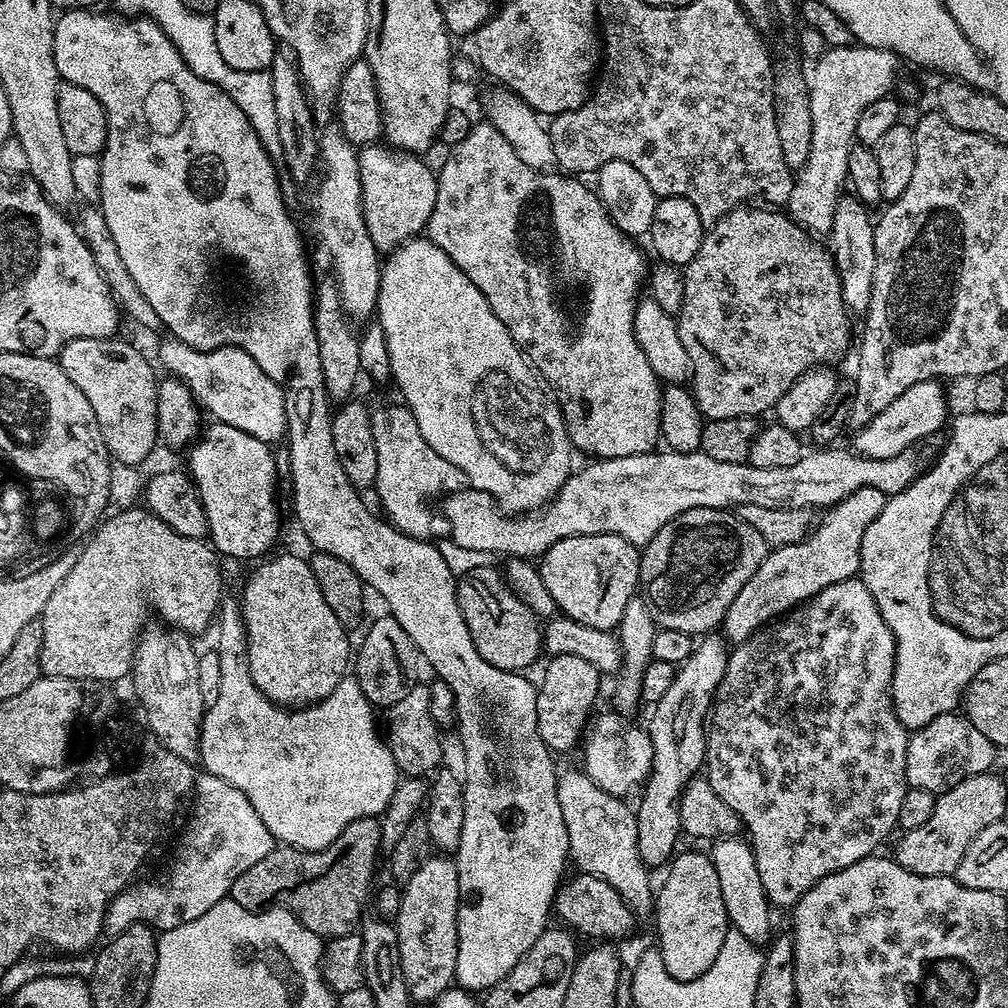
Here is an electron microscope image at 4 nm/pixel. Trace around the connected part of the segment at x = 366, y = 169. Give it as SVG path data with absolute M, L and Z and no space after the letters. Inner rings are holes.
M378 142L365 145L358 155L366 228L377 251L386 254L427 227L437 201L438 178L421 157Z

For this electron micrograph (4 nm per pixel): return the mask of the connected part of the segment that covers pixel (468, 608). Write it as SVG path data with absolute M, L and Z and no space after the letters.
M489 566L470 570L456 581L456 601L458 610L462 610L462 618L466 622L466 630L470 630L470 638L474 638L474 646L490 666L507 672L523 673L539 656L542 656L542 624L538 617L520 601L505 583L501 569Z

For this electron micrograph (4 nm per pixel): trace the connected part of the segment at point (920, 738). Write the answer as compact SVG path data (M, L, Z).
M959 711L947 712L934 722L926 722L926 726L915 729L908 737L906 746L906 778L908 779L909 788L917 788L933 794L939 794L958 786L958 782L966 782L966 778L974 778L974 774L982 774L993 767L992 763L996 760L998 749L996 745L970 722L968 717Z

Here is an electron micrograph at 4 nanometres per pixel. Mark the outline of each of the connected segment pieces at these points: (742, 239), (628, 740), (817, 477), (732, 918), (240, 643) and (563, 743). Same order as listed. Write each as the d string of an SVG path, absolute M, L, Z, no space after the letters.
M768 206L738 207L733 212L727 212L719 222L705 231L702 246L698 246L698 254L694 254L694 258L690 258L690 262L683 265L686 294L676 322L682 346L686 346L686 354L690 354L692 397L698 402L698 410L705 421L744 416L760 418L763 412L771 413L776 407L778 398L782 398L782 394L786 394L786 390L794 386L796 379L806 375L813 366L824 366L829 363L827 360L838 359L847 350L850 311L843 302L842 286L831 251L820 244L823 243L805 232L790 215Z
M615 710L604 712L596 721L595 719L591 721L582 740L582 748L584 746L582 771L594 782L598 782L602 790L621 798L627 797L627 792L635 793L638 786L644 784L648 779L648 773L652 771L654 758L654 750L647 731L643 727L635 728L632 724L624 724L624 720L625 717Z
M824 446L819 450L805 451L804 457L798 462L794 462L794 466L782 466L778 469L754 466L747 462L718 462L715 458L708 457L701 450L694 452L673 452L671 450L663 450L664 452L653 450L651 452L643 452L642 454L634 454L633 456L619 456L618 458L610 458L609 460L601 460L599 458L593 459L592 464L588 464L584 469L573 471L569 476L568 481L564 483L558 490L558 494L551 502L545 504L542 510L529 512L517 518L512 514L505 514L494 503L492 496L488 492L483 492L471 486L465 486L459 492L449 492L447 496L443 497L442 504L444 504L444 520L448 523L447 535L450 539L462 546L463 549L486 551L491 554L498 554L502 552L503 557L517 556L520 559L531 561L533 558L543 556L545 550L549 548L556 540L562 538L570 538L571 536L593 536L594 534L610 534L613 532L615 536L626 538L626 542L637 546L643 546L650 542L650 538L654 538L654 534L658 534L658 530L662 530L662 526L666 526L666 522L670 522L674 518L678 518L678 514L682 514L686 510L694 510L695 508L718 508L721 510L738 510L742 506L766 506L767 508L807 508L809 510L827 510L832 505L842 502L842 498L846 498L850 494L854 494L854 490L862 490L863 488L873 488L874 490L882 490L885 494L893 492L901 492L906 490L906 486L910 486L916 481L916 477L922 471L922 465L916 461L915 451L909 450L902 452L894 458L866 458L865 456L857 454L855 451L840 448L841 446Z
M739 835L726 836L717 839L711 848L712 865L714 870L718 870L718 886L722 886L720 899L722 912L726 920L732 923L729 925L748 940L767 941L768 931L772 928L772 916L768 913L770 911L768 895L764 892L762 878L758 878L758 866L751 843Z
M225 599L218 610L218 614L221 638L218 641L216 653L221 670L221 682L219 683L218 698L215 699L214 705L206 709L204 721L200 727L200 755L198 760L199 763L204 763L203 771L209 776L222 778L226 782L230 782L230 786L242 790L246 794L246 798L250 798L250 804L254 806L254 810L262 818L262 822L266 822L266 828L270 830L273 841L289 848L301 848L307 852L322 850L326 846L330 846L330 842L334 842L334 838L338 838L338 834L342 834L342 830L346 830L346 826L350 826L350 822L354 822L358 818L379 817L390 802L390 794L394 794L396 789L398 769L394 762L394 754L388 749L387 739L382 735L381 729L380 732L376 729L375 714L377 715L377 713L374 711L374 705L366 698L366 694L362 694L362 686L354 678L345 678L338 682L338 686L334 686L334 690L325 700L319 700L316 704L309 704L299 710L289 710L281 705L274 704L262 695L258 686L254 686L254 682L250 678L248 635L244 629L244 618L240 615L239 603L235 599L233 601Z
M576 655L553 656L539 681L535 700L535 713L538 717L539 737L549 751L559 754L572 747L577 747L594 702L599 701L602 674L584 658Z

